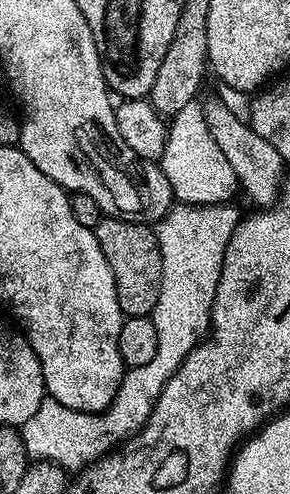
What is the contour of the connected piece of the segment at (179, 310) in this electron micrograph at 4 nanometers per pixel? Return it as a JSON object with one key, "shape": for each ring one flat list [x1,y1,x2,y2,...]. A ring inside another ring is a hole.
{"shape":[[221,202,211,206,189,206,187,204,171,205,170,211,156,224,160,256,162,257,162,287,160,300,156,300,153,312,154,327,156,328,156,356,143,366,131,366,123,373,122,383,106,410,96,414,85,414,72,408,64,408,55,398,43,398,40,408,20,428,22,443,27,455,40,462,52,462,61,466,67,472,81,472,92,462,105,458,119,444,138,433,148,416,154,410,156,400,168,384,168,380,180,368,180,364,194,351,194,347,207,337,210,328,210,310,214,306,214,297,218,281,222,275,224,252,228,248,228,240,232,240,232,232,238,227,240,213,230,202]]}

